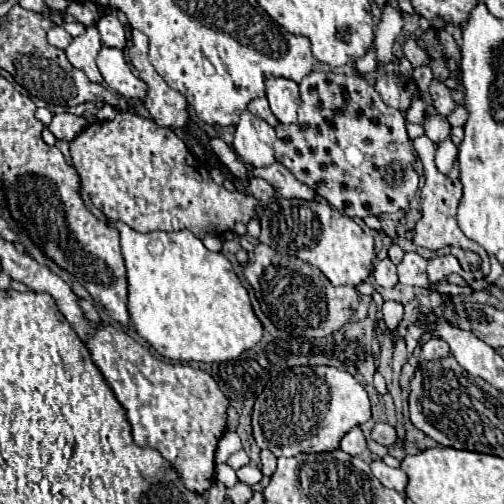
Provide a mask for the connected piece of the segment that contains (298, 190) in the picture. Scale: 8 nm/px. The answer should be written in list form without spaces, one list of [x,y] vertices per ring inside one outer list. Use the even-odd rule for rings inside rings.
[[[272,163],[270,167],[262,167],[262,169],[250,169],[248,177],[252,175],[260,175],[270,185],[274,185],[278,195],[284,199],[292,199],[292,197],[304,199],[304,201],[316,199],[316,193],[308,185],[298,181],[282,163]]]

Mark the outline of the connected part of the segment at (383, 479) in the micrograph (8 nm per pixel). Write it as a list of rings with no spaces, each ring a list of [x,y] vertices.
[[[374,459],[374,461],[370,463],[370,467],[372,467],[374,477],[376,477],[384,487],[390,487],[390,489],[396,489],[396,491],[404,493],[404,487],[406,487],[406,481],[408,481],[408,477],[404,475],[404,471],[388,467],[382,459]]]

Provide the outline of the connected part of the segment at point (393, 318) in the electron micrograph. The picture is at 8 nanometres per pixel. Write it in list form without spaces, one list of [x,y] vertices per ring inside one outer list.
[[[384,301],[384,305],[382,305],[382,319],[384,319],[384,323],[386,323],[386,333],[388,333],[388,335],[398,327],[398,323],[400,323],[400,319],[402,319],[402,313],[404,313],[402,303]]]

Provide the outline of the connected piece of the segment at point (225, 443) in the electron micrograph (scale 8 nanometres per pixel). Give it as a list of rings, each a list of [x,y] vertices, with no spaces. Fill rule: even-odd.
[[[228,431],[228,433],[224,435],[224,439],[220,441],[220,445],[218,445],[218,451],[216,451],[216,463],[226,463],[228,457],[230,457],[232,453],[236,453],[238,449],[242,449],[242,443],[240,443],[238,433]]]

